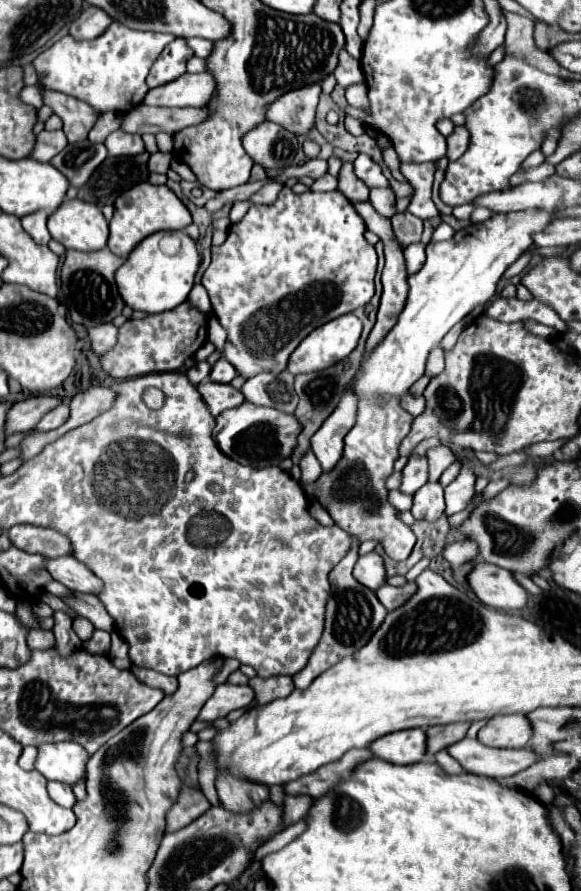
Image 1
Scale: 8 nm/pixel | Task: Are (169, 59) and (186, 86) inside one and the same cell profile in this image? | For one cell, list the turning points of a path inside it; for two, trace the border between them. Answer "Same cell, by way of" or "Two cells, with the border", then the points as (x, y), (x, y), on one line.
Two cells, with the border (150, 90), (165, 85), (165, 83), (173, 82), (175, 79), (181, 78), (181, 75), (184, 75), (186, 72)

